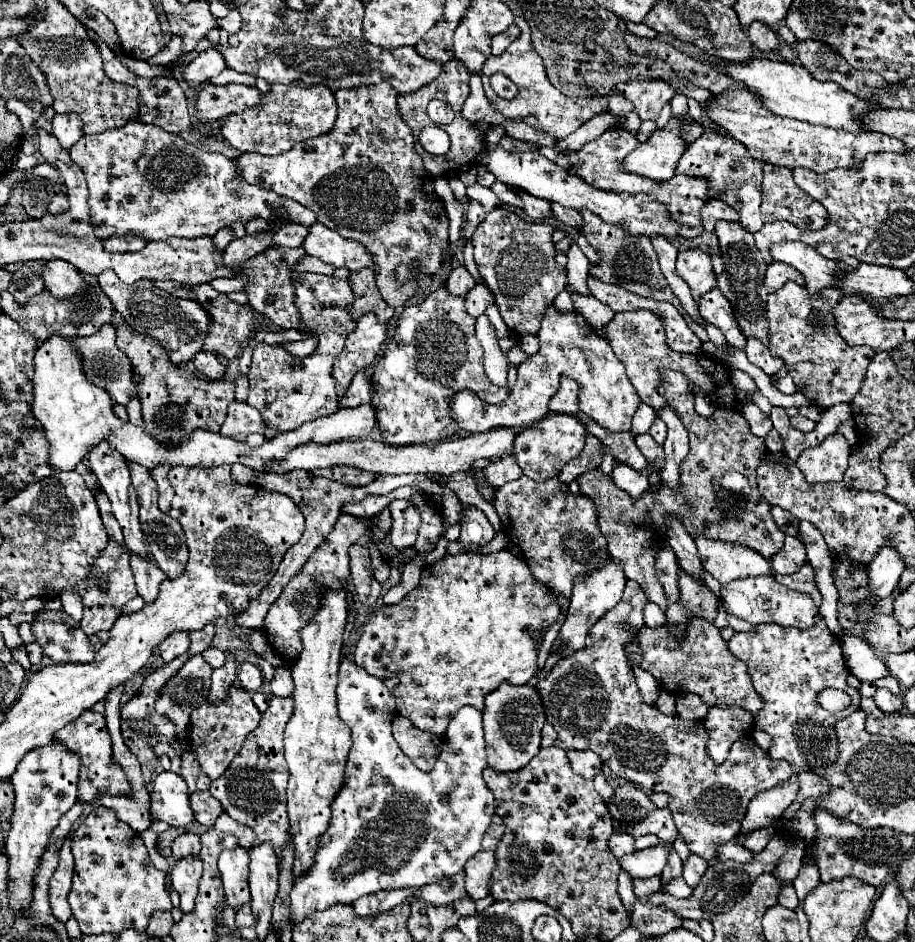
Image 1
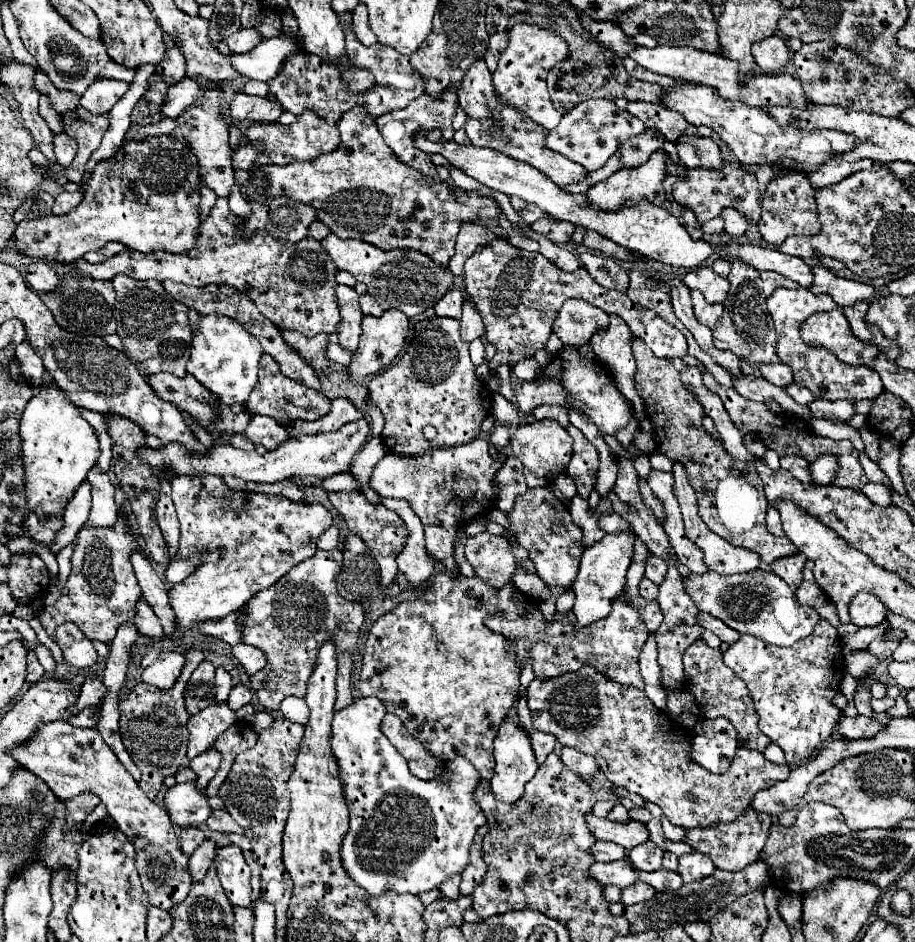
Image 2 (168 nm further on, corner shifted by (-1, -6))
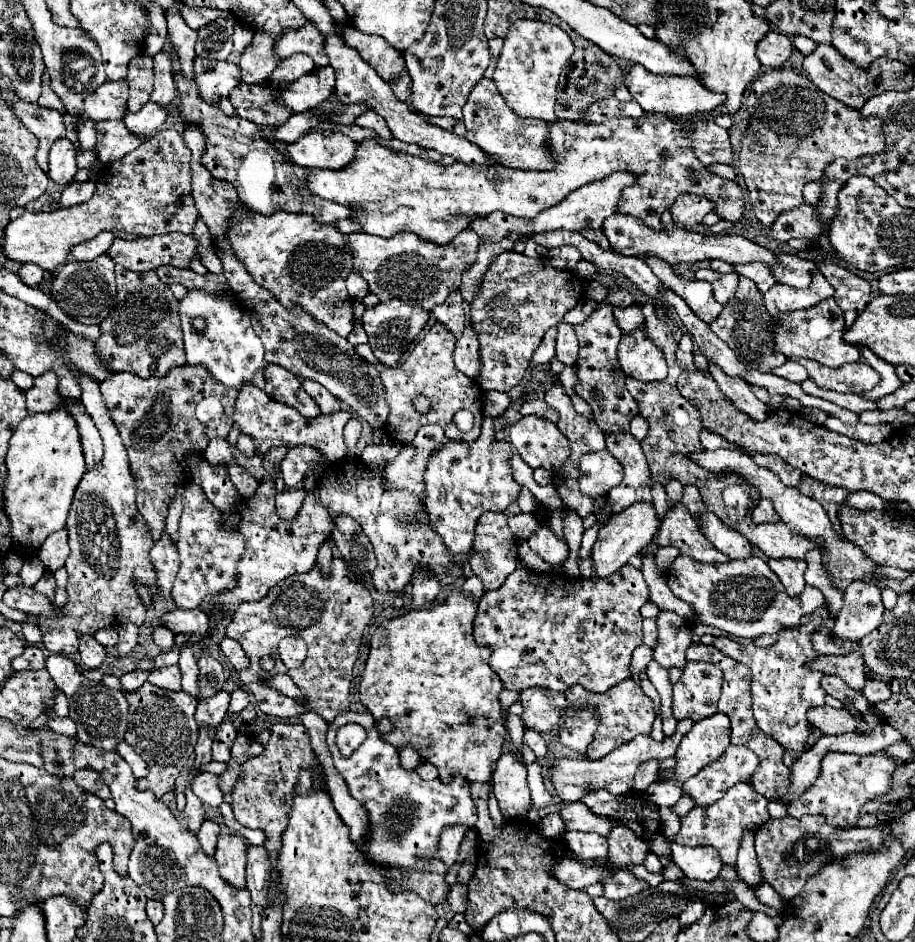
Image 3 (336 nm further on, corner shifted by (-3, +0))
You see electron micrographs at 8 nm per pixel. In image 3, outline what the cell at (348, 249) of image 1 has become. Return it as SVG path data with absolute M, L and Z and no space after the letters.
M462 230L448 244L428 242L412 232L400 232L392 238L380 238L370 234L350 234L350 250L354 254L354 272L360 274L382 302L398 298L408 304L432 310L442 304L446 296L460 288L460 276L476 262L480 240L472 230Z

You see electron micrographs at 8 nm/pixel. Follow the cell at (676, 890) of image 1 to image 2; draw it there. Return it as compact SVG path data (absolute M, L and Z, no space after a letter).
M660 868L658 872L640 872L640 880L650 884L656 892L676 892L682 886L682 878L678 872L670 872Z

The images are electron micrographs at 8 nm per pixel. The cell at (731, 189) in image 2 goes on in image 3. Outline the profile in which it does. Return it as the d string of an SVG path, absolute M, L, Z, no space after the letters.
M680 194L676 202L670 206L670 214L676 226L680 228L694 228L702 222L702 218L712 212L712 204L706 198L698 198L696 194Z

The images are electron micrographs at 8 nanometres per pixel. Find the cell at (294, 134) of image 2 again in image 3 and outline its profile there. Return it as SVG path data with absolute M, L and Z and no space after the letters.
M314 130L288 146L288 158L304 168L342 170L356 156L358 144L342 132Z

